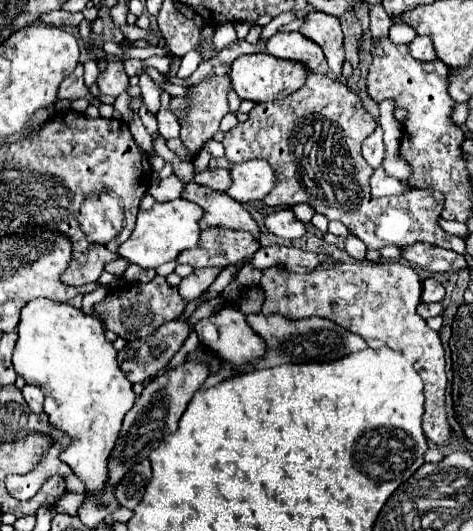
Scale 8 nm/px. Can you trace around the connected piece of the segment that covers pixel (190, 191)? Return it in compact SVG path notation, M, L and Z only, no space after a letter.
M194 180L186 184L186 192L182 194L188 200L194 200L206 208L206 216L202 220L202 228L230 228L230 230L246 230L254 238L258 238L260 226L252 218L252 214L242 208L236 200L232 200L226 192L210 190Z

